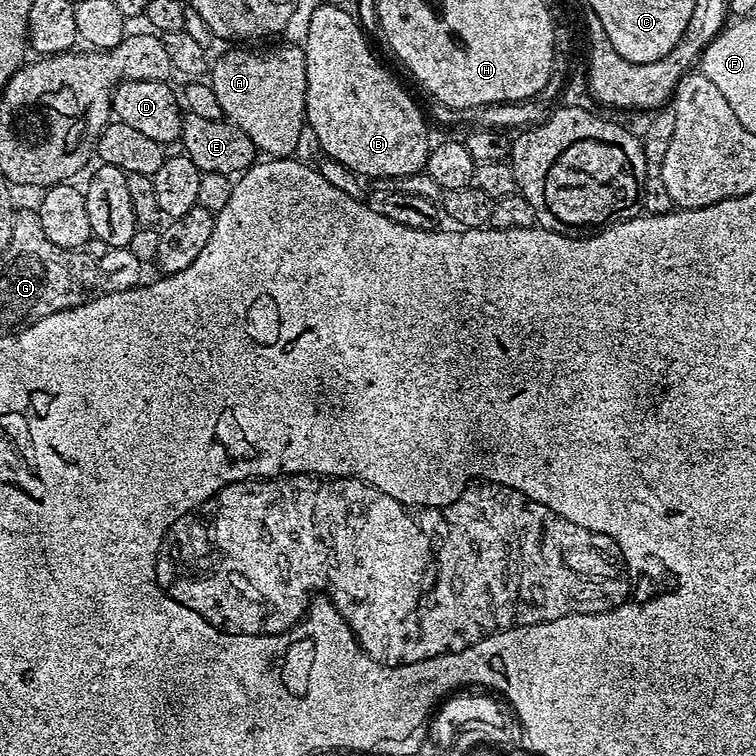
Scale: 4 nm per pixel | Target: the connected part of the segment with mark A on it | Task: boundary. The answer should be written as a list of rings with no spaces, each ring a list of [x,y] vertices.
[[[280,44],[262,50],[230,50],[211,65],[208,82],[224,116],[250,134],[257,151],[270,158],[291,157],[305,124],[306,60],[303,47]]]

